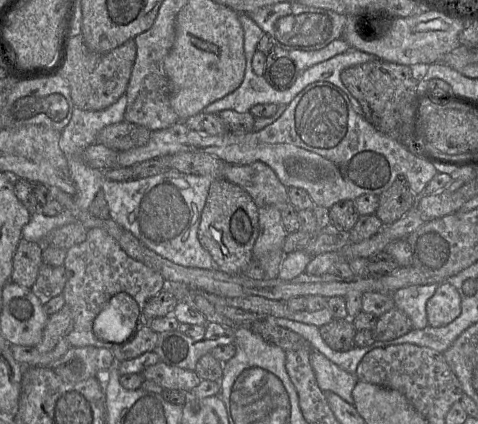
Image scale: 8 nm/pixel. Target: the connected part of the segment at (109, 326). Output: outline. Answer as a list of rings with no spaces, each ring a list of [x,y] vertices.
[[[95,227],[88,230],[86,239],[67,249],[63,264],[67,281],[61,293],[65,305],[72,314],[73,326],[67,335],[71,347],[93,346],[114,349],[125,343],[143,324],[146,302],[165,289],[167,282],[160,273],[128,256],[118,242],[104,229]]]

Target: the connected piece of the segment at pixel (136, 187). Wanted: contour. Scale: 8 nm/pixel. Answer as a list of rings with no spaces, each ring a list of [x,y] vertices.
[[[122,95],[115,103],[103,110],[91,111],[75,107],[69,123],[61,131],[59,147],[67,160],[70,177],[76,187],[76,194],[73,196],[74,203],[80,210],[87,211],[96,218],[113,220],[132,233],[148,249],[175,264],[191,268],[215,269],[211,254],[200,244],[198,239],[201,213],[214,178],[185,174],[170,169],[147,178],[111,181],[106,178],[103,170],[91,168],[83,162],[82,152],[89,145],[95,143],[99,131],[106,126],[123,121],[126,105],[127,98]]]

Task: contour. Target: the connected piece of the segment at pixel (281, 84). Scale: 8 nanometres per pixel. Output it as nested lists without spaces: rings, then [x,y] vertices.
[[[274,46],[266,55],[263,77],[273,88],[288,89],[294,84],[298,75],[298,67],[286,49]]]

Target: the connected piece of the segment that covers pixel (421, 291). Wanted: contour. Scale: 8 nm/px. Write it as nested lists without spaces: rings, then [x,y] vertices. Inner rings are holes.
[[[439,284],[408,286],[392,294],[395,306],[410,318],[414,329],[423,329],[428,326],[426,304]]]

